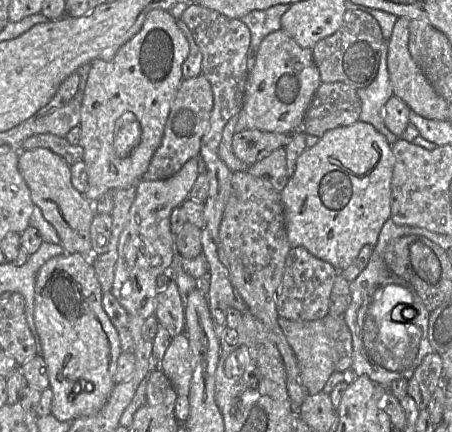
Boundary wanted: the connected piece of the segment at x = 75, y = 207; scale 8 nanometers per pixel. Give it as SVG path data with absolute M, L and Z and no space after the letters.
M36 148L20 151L18 169L29 187L31 200L41 210L45 220L56 230L65 253L92 258L90 227L97 213L93 203L73 187L70 165L51 150Z

